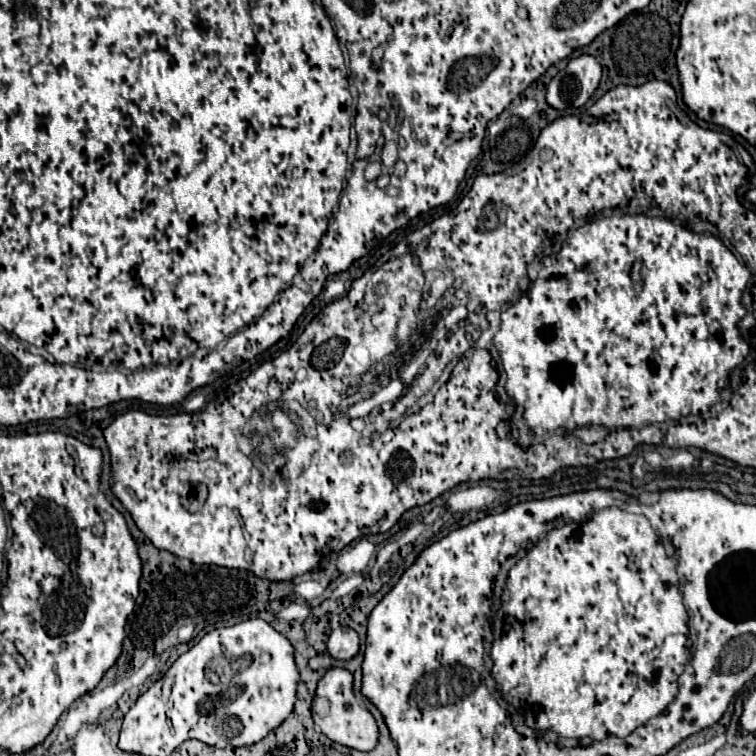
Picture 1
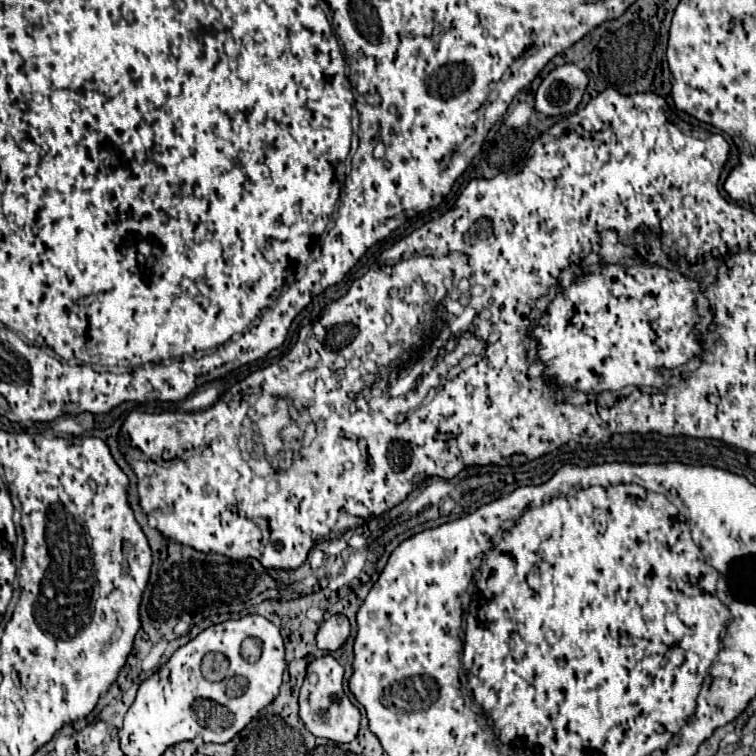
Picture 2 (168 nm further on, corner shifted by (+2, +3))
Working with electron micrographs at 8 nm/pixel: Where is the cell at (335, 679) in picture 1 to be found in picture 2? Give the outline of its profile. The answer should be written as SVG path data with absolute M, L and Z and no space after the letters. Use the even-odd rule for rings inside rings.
M317 658L309 664L305 682L299 692L299 716L309 728L311 734L333 740L333 742L353 742L359 732L361 712L359 708L349 700L349 696L343 690L343 666L333 658Z

